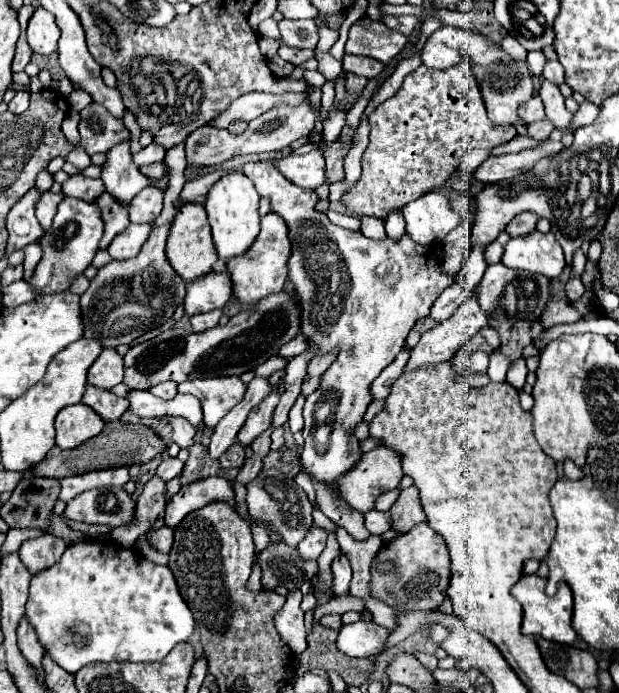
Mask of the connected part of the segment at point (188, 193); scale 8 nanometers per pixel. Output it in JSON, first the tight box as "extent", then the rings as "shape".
{"extent":[178,170,226,204],"shape":[[[220,170],[220,172],[206,174],[204,178],[186,182],[186,184],[184,184],[184,190],[182,190],[180,198],[178,198],[178,202],[184,204],[184,202],[196,202],[196,200],[200,200],[200,196],[204,198],[206,192],[208,192],[208,188],[210,188],[210,184],[214,184],[214,180],[218,180],[218,178],[224,176],[224,174],[226,174],[226,170]]]}

